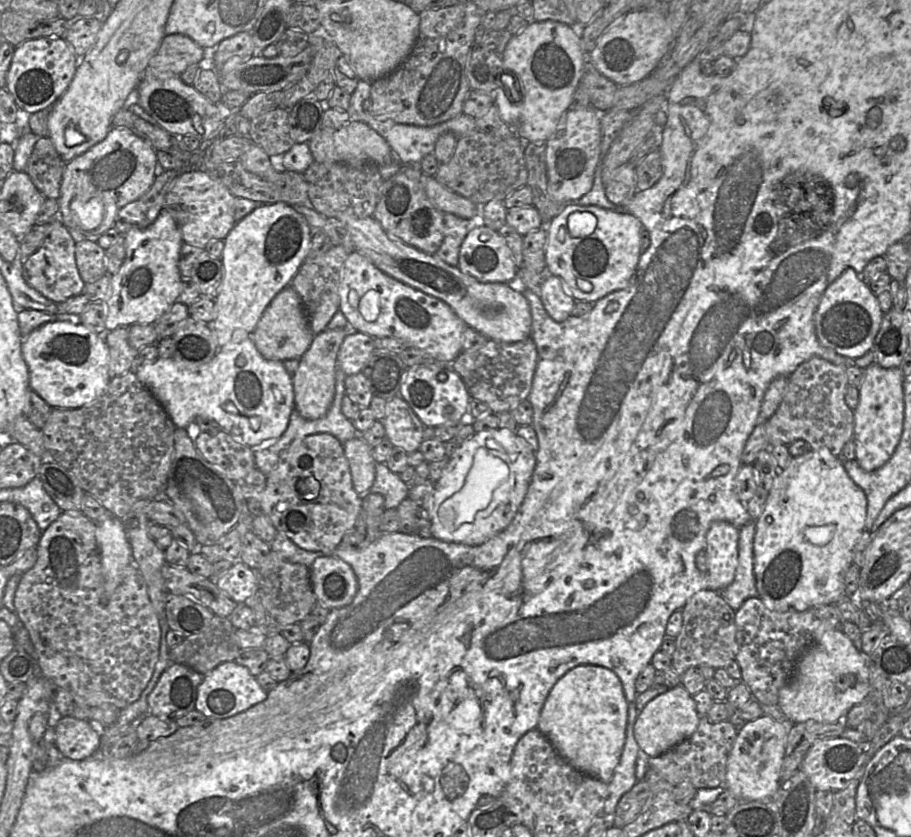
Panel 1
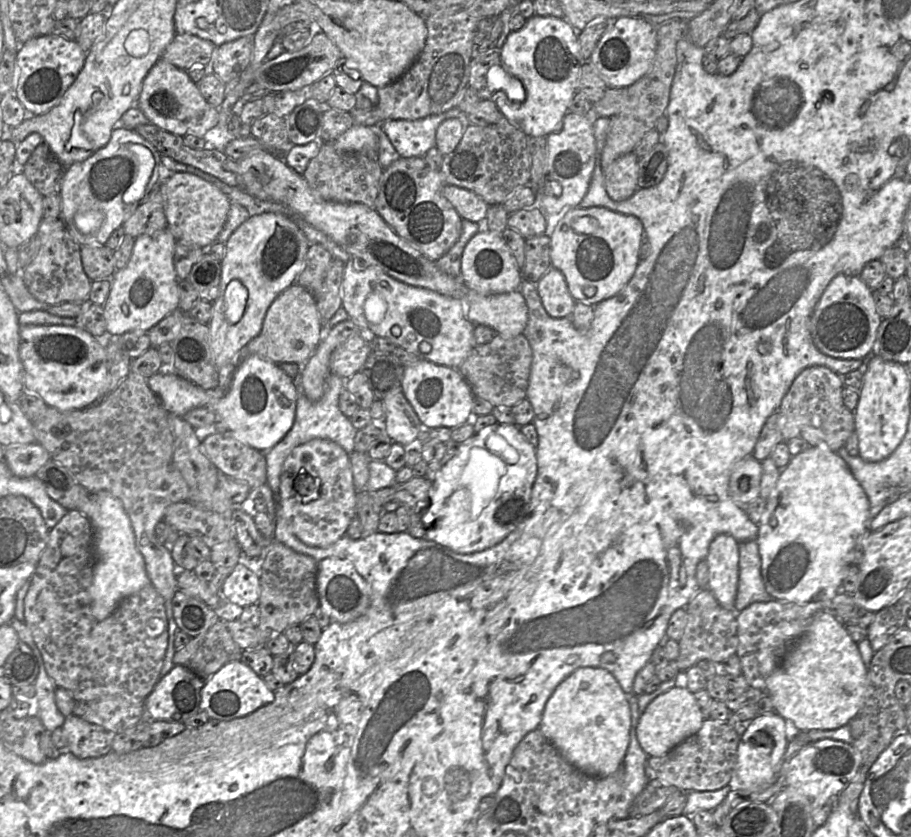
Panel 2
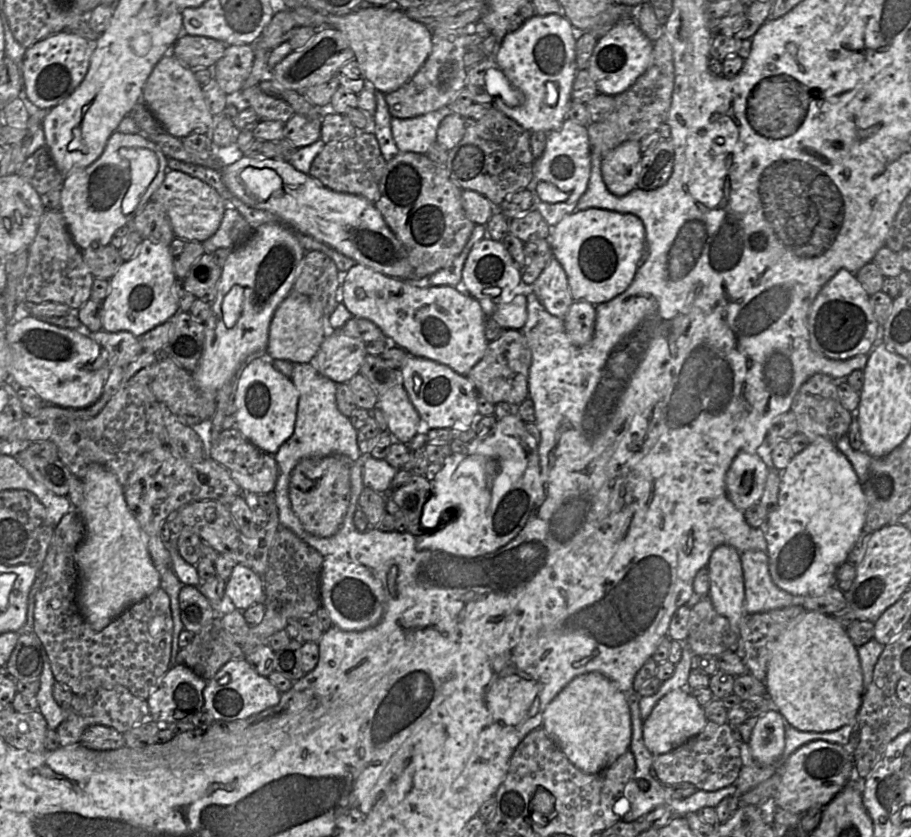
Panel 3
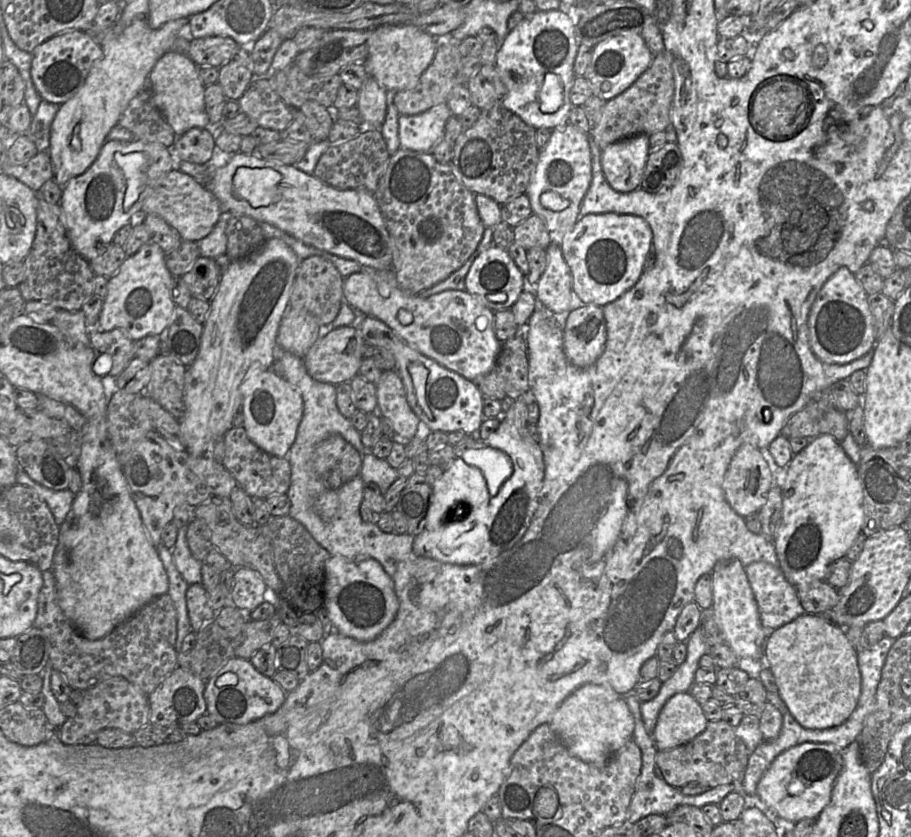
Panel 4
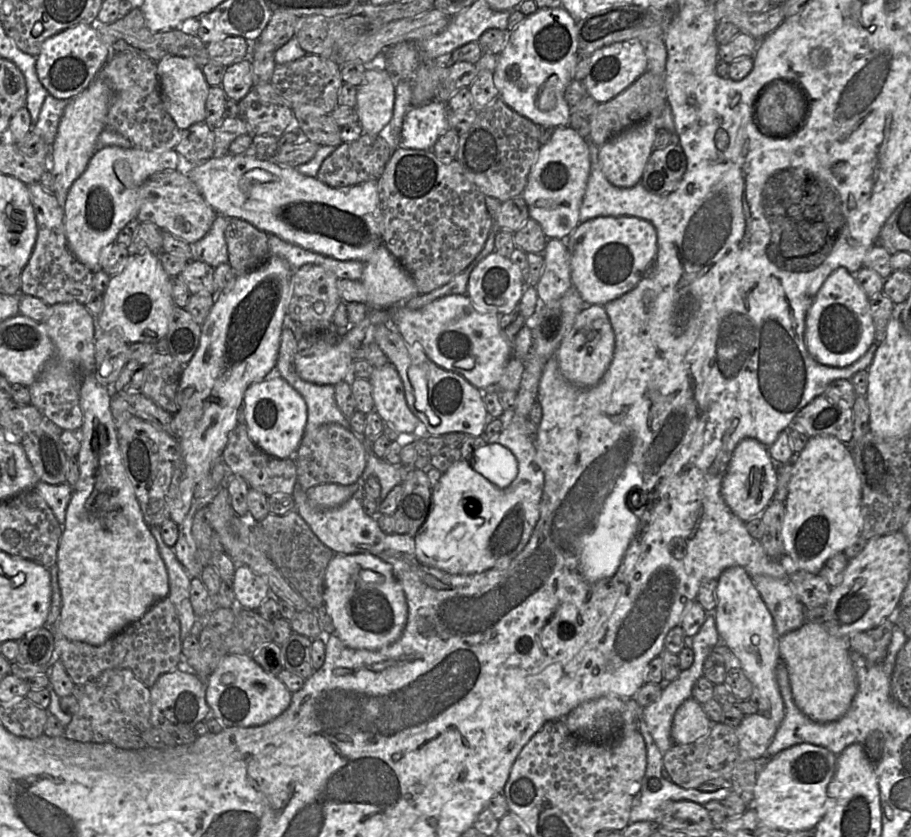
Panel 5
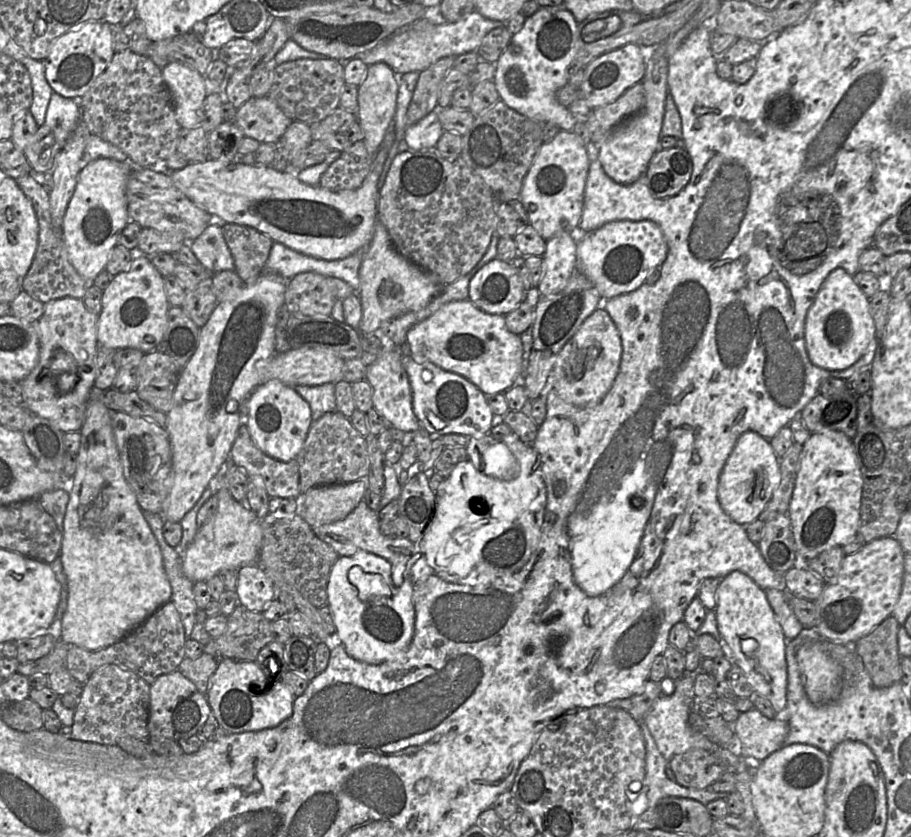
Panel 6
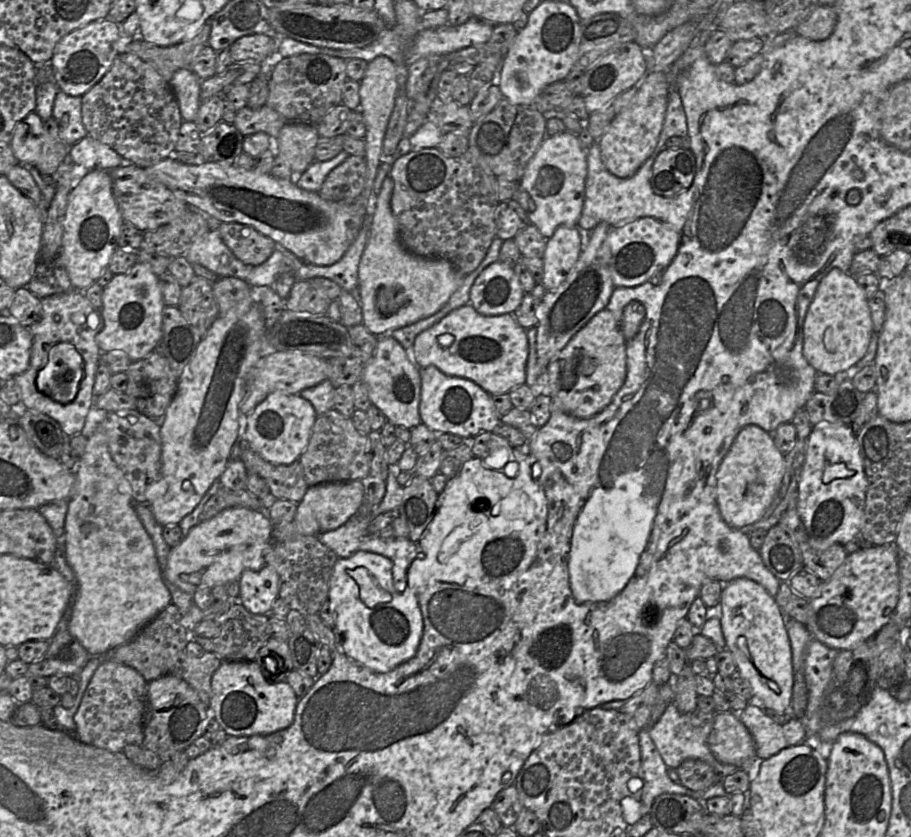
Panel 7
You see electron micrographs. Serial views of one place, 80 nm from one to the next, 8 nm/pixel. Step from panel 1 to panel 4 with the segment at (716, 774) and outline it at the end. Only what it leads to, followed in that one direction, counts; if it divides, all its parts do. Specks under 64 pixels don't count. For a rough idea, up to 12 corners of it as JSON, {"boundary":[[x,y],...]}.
{"boundary":[[708,721],[690,742],[658,751],[675,788],[731,784],[739,764],[735,730]]}

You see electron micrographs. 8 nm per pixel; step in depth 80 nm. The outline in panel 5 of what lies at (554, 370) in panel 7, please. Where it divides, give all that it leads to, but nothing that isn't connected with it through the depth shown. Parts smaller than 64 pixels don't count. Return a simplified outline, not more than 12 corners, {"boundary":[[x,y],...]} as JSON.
{"boundary":[[586,305],[555,357],[569,382],[590,388],[613,359],[602,305]]}

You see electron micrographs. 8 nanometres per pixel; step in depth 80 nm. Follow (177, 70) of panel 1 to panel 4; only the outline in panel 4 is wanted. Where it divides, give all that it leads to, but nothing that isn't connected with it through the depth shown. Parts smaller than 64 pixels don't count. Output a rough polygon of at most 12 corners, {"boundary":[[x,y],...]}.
{"boundary":[[230,37],[193,38],[187,56],[197,66],[219,68],[240,45]]}

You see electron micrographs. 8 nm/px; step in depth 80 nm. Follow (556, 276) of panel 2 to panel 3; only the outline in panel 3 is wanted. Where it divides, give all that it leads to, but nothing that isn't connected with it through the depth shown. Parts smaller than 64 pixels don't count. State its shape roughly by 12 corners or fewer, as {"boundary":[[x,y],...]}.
{"boundary":[[552,257],[532,285],[552,315],[574,302],[567,274]]}

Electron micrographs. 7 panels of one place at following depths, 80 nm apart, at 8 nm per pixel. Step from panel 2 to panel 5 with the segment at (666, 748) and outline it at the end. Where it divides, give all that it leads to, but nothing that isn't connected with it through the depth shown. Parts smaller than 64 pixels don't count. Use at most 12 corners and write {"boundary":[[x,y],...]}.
{"boundary":[[691,697],[676,710],[671,737],[694,743],[710,731],[702,705]]}

